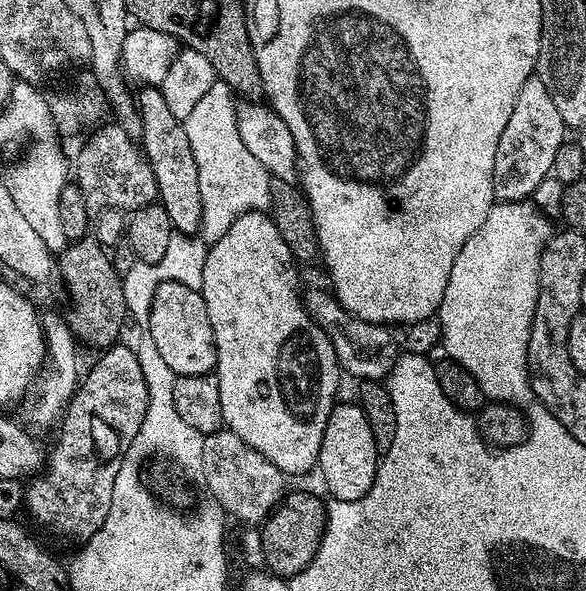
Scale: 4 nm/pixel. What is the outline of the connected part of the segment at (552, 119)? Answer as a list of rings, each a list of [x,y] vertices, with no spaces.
[[[530,75],[521,85],[521,93],[517,93],[517,101],[513,101],[513,113],[509,113],[509,122],[501,132],[497,141],[497,157],[493,165],[493,189],[496,200],[500,203],[521,203],[532,198],[535,190],[552,174],[554,158],[565,142],[569,129],[561,121],[561,113],[557,113],[557,105],[553,105],[553,97],[549,97],[549,89],[545,89],[539,75]]]

